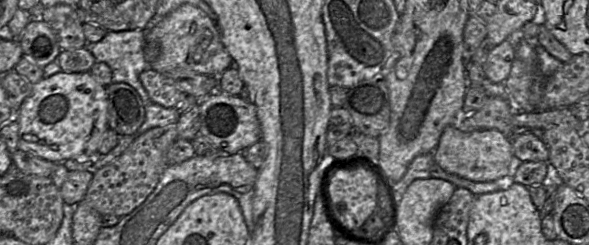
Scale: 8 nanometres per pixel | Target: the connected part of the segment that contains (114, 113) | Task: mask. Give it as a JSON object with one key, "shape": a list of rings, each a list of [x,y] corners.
{"shape":[[[127,83],[106,86],[108,126],[119,136],[134,134],[143,124],[145,106],[138,92]]]}

